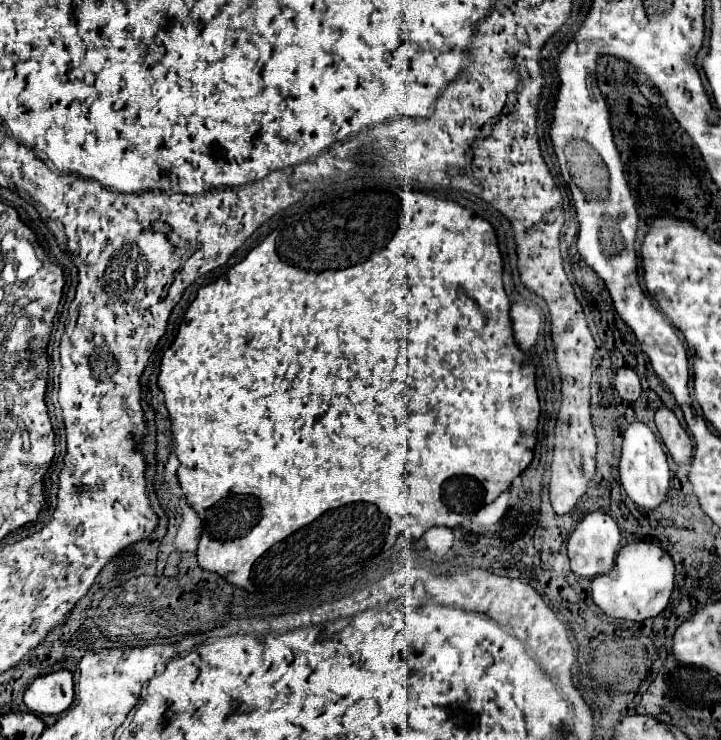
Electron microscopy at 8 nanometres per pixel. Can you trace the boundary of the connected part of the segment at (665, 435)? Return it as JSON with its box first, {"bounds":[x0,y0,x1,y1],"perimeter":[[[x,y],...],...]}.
{"bounds":[654,407,692,465],"perimeter":[[[660,407],[656,411],[656,415],[654,415],[654,423],[656,423],[656,429],[658,429],[660,437],[662,437],[662,443],[666,445],[672,459],[678,465],[690,463],[692,441],[690,441],[690,435],[686,433],[686,429],[676,419],[676,415],[670,409]]]}

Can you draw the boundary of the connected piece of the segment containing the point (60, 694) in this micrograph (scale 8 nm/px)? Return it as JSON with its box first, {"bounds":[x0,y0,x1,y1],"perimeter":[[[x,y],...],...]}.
{"bounds":[24,669,74,715],"perimeter":[[[66,669],[42,675],[30,683],[24,693],[24,703],[30,711],[42,715],[58,715],[72,705],[74,683]]]}

